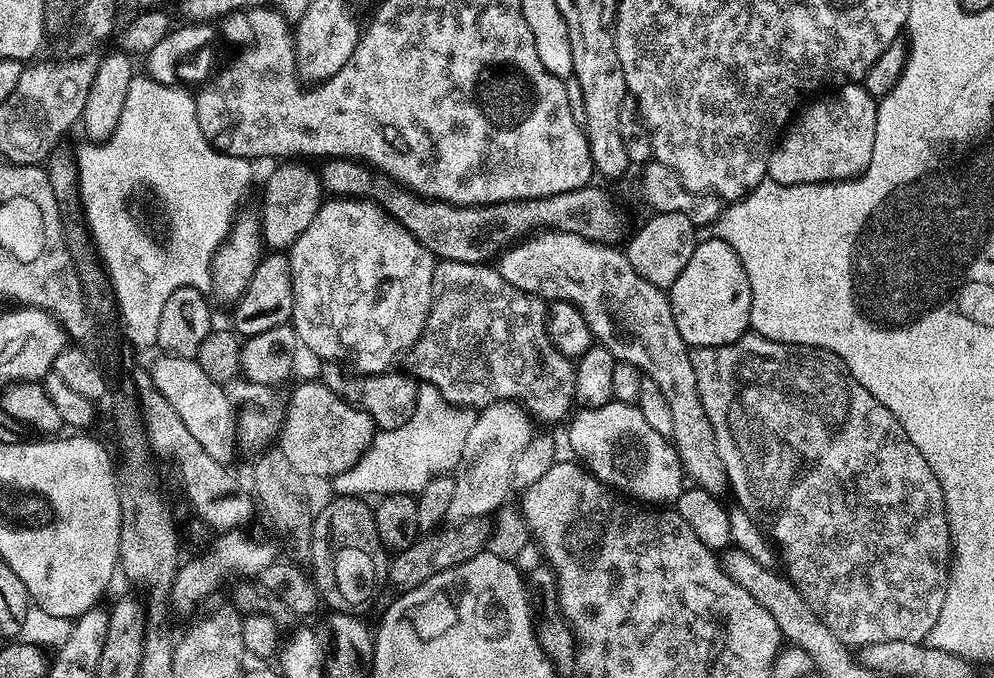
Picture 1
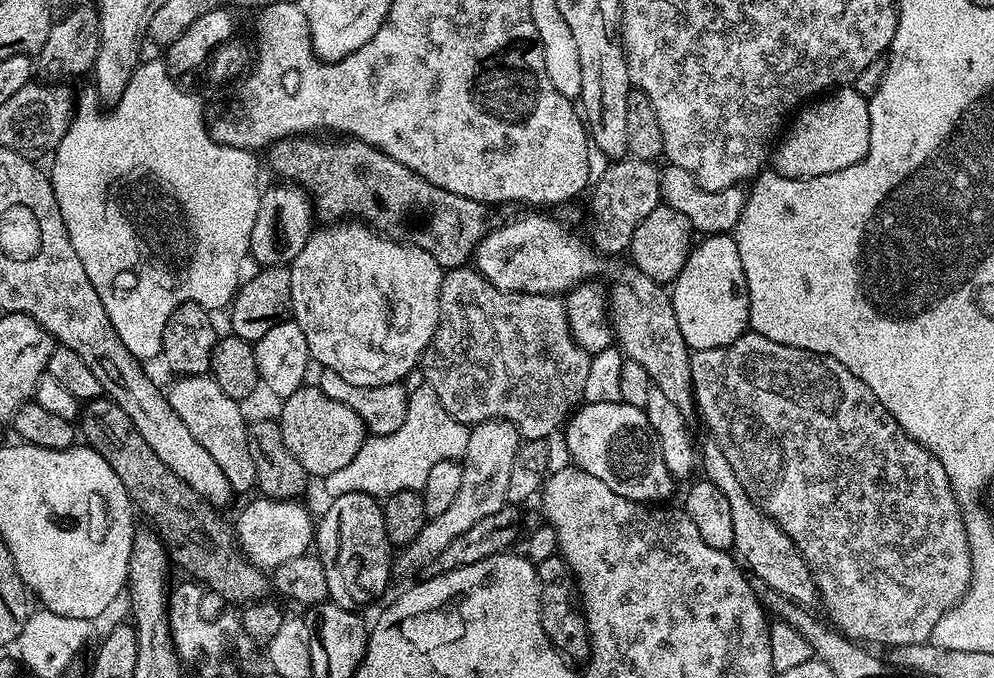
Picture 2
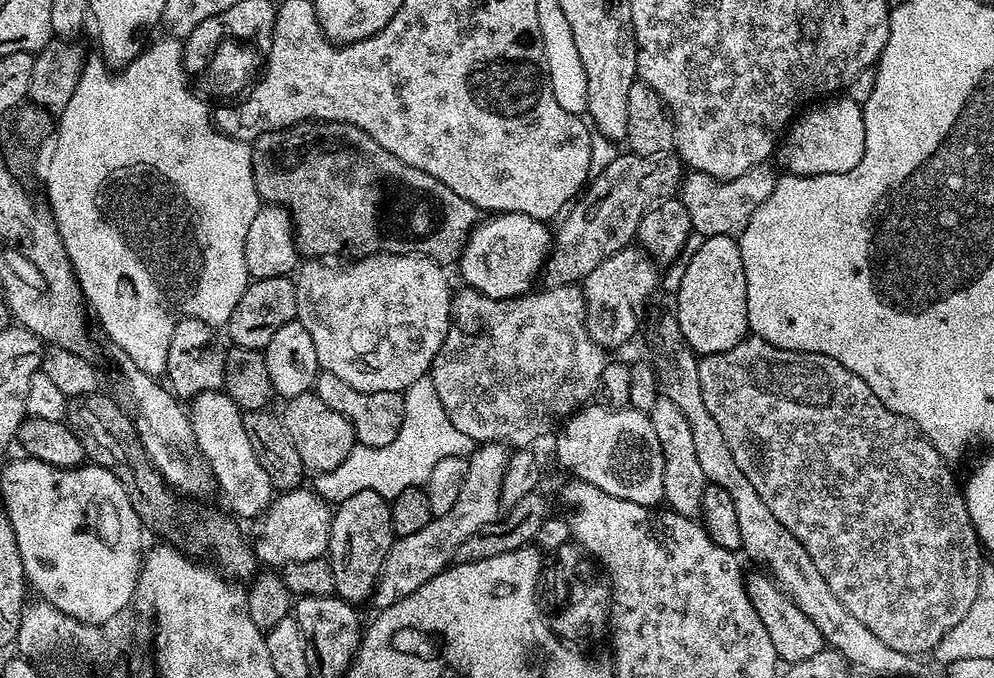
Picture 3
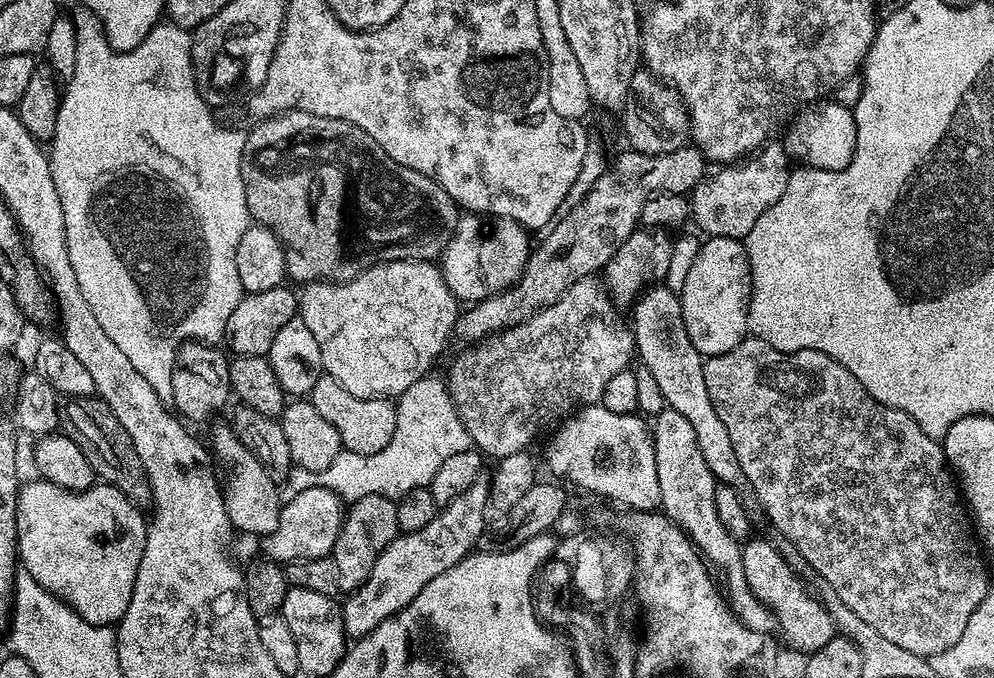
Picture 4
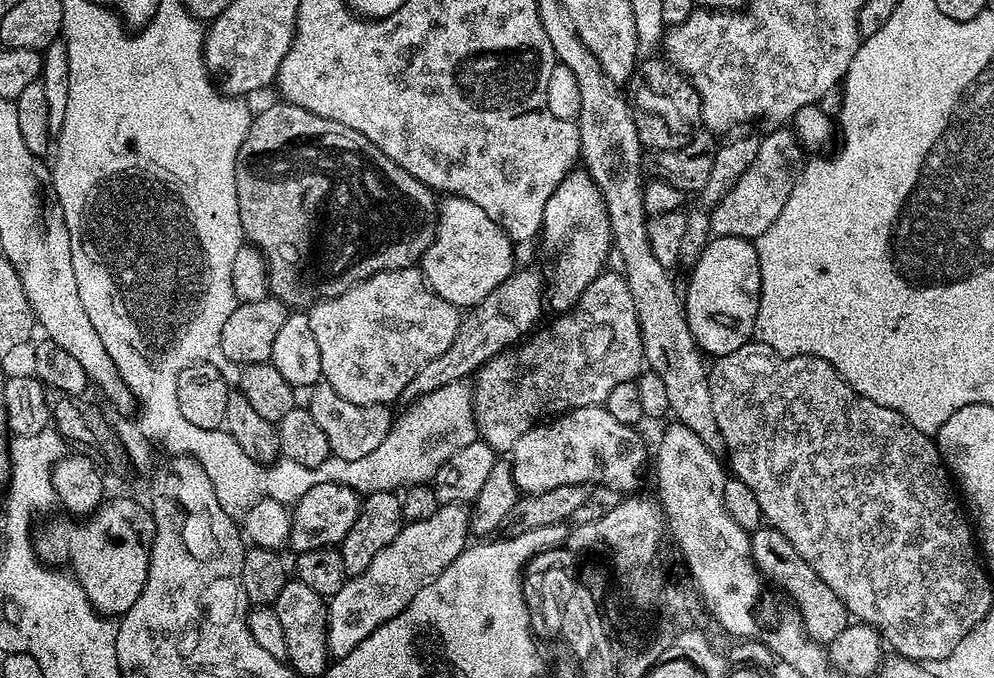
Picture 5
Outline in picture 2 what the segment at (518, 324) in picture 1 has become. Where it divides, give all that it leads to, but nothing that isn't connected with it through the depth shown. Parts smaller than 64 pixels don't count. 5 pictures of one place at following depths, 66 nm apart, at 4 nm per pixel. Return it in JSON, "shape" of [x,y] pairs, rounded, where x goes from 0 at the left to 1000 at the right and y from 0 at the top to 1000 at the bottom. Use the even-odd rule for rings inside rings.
{"shape":[[[468,392],[465,395],[453,395],[448,400],[445,416],[443,417],[443,468],[437,499],[433,510],[423,527],[422,541],[427,543],[426,565],[441,581],[441,593],[462,625],[478,628],[488,625],[491,619],[510,619],[512,625],[517,627],[519,636],[523,639],[527,649],[545,649],[550,650],[551,642],[562,633],[575,612],[577,603],[587,591],[588,577],[590,575],[590,552],[594,547],[594,534],[596,525],[581,504],[577,504],[575,488],[571,479],[571,465],[567,456],[566,441],[562,435],[542,437],[541,434],[529,434],[528,431],[506,431],[492,417],[478,394]]]}

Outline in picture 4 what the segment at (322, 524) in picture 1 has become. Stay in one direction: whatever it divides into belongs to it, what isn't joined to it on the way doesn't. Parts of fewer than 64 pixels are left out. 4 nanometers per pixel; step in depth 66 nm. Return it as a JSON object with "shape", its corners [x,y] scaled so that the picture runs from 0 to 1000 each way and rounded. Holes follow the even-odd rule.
{"shape":[[[372,729],[368,735],[360,735],[349,745],[346,768],[340,788],[340,799],[334,808],[334,827],[340,835],[340,864],[343,875],[355,873],[368,853],[372,853],[372,841],[376,841],[376,829],[380,829],[380,817],[388,811],[388,805],[400,789],[400,758],[398,739]]]}

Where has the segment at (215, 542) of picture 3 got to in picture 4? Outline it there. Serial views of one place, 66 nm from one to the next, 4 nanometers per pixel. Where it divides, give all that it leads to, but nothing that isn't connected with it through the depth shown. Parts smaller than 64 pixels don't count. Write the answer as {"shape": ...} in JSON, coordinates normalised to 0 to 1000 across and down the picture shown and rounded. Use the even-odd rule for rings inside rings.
{"shape":[[[98,584],[65,586],[60,594],[59,617],[62,639],[78,656],[94,698],[104,712],[113,714],[138,748],[145,749],[152,742],[153,720],[134,649],[104,588]]]}

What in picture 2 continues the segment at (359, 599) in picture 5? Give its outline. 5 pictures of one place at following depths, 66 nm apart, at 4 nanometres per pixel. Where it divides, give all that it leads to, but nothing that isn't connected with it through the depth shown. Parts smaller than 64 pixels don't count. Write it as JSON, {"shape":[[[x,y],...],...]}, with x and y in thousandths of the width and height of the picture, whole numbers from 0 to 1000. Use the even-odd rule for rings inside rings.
{"shape":[[[491,619],[488,625],[478,627],[471,639],[471,650],[469,652],[469,664],[465,674],[467,692],[465,693],[465,718],[461,721],[461,729],[457,735],[457,742],[451,748],[449,758],[441,758],[434,763],[431,771],[421,788],[421,794],[416,794],[416,799],[412,799],[397,822],[396,838],[399,845],[414,844],[418,838],[423,841],[430,839],[437,823],[441,823],[441,817],[445,817],[445,811],[449,811],[449,805],[453,805],[453,799],[457,799],[457,794],[461,794],[461,788],[466,788],[468,782],[473,782],[473,776],[477,776],[477,770],[485,770],[485,764],[493,764],[493,758],[501,758],[501,752],[505,752],[510,743],[509,717],[513,712],[513,692],[517,683],[517,670],[521,670],[525,653],[525,645],[519,636],[517,627],[512,625],[510,619]]]}

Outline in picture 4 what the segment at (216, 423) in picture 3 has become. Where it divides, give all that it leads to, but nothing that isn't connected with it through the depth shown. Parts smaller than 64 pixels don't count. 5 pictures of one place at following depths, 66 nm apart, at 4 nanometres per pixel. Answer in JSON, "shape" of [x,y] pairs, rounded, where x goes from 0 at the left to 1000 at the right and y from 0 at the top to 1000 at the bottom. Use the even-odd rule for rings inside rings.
{"shape":[[[228,624],[218,628],[211,661],[216,677],[220,683],[222,678],[229,689],[229,714],[227,708],[223,724],[227,758],[231,764],[234,780],[238,786],[246,785],[247,789],[259,791],[259,794],[270,791],[276,782],[276,776],[280,776],[284,748],[284,730],[282,732],[281,723],[278,721],[281,720],[279,709],[275,708],[270,695],[262,686],[260,676],[252,670],[252,664],[234,640]]]}

